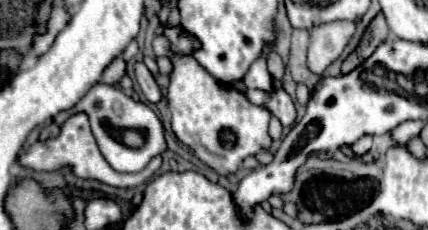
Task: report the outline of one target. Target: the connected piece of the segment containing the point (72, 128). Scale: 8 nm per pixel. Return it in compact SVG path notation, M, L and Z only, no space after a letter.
M74 114L74 116L70 116L70 118L64 122L64 126L62 126L62 130L60 130L60 134L58 134L56 138L48 138L46 142L36 142L36 144L30 146L22 156L18 156L16 162L18 162L20 166L24 166L24 168L30 166L32 170L46 170L46 172L52 172L52 170L56 170L56 168L60 168L60 166L72 166L74 174L80 176L80 178L100 180L100 182L104 182L104 184L118 186L118 188L132 188L132 186L138 186L138 184L142 184L142 182L146 182L146 180L160 168L162 158L160 158L160 156L152 158L150 164L148 164L144 170L136 172L136 174L116 172L116 170L112 170L112 166L108 166L106 158L100 154L100 148L98 148L96 138L94 138L94 134L92 134L92 130L90 130L90 124L88 124L88 116L86 116L86 114Z

